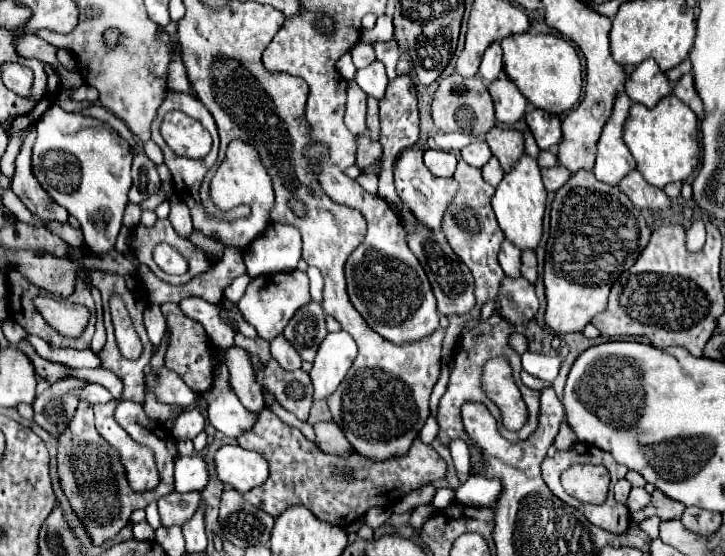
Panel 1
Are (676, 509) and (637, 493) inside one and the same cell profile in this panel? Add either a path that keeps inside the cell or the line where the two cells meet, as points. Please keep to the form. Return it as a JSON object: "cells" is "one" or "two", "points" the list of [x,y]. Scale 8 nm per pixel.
{"cells":"two","points":[[630,513],[639,512],[641,511],[641,509],[644,509],[651,502],[652,494]]}

